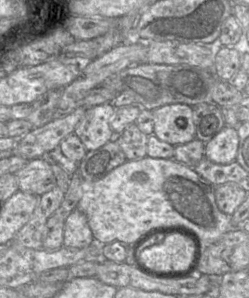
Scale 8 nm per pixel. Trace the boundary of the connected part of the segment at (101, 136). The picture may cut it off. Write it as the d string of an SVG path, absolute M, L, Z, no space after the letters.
M107 102L88 108L75 127L74 133L88 151L96 150L111 140L111 120L116 108Z

